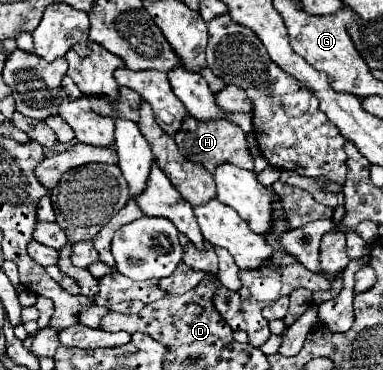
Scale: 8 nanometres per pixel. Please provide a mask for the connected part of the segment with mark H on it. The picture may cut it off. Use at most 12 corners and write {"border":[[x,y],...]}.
{"border":[[184,118],[184,158],[210,174],[224,162],[254,170],[246,134],[228,120]]}

